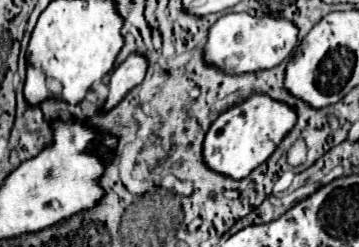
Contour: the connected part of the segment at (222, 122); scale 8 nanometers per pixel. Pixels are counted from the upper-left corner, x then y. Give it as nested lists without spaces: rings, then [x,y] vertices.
[[[254,94],[224,110],[210,126],[204,138],[204,162],[214,172],[240,180],[270,158],[282,138],[294,128],[296,120],[296,110],[286,102],[274,100],[268,94]]]

